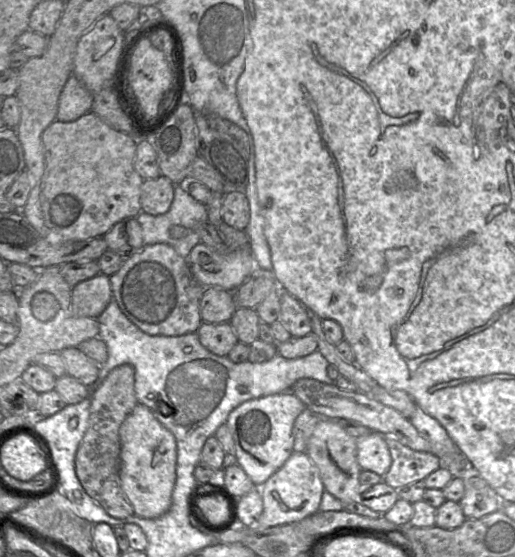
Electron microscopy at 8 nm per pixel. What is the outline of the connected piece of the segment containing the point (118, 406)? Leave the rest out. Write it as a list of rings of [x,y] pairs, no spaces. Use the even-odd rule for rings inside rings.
[[[123,364],[111,370],[92,396],[89,426],[75,456],[76,476],[86,493],[108,515],[119,519],[134,515],[134,509],[126,499],[120,484],[119,428],[137,404],[133,367]]]

